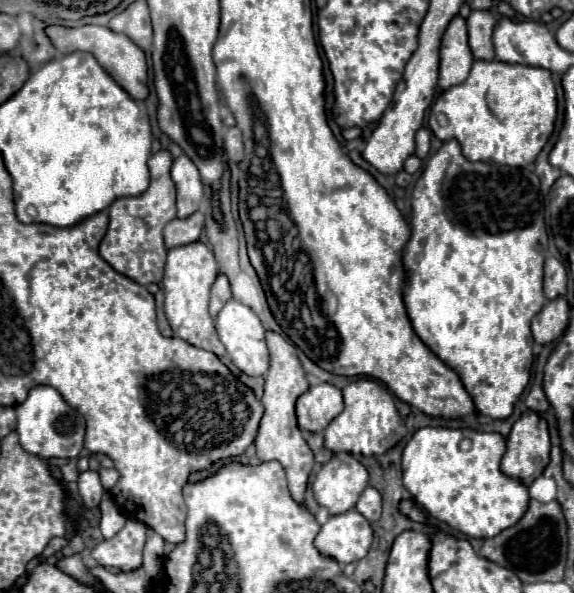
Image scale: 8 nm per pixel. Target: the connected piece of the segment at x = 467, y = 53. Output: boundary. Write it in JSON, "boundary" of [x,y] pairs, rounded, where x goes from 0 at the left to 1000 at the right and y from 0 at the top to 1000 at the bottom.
{"boundary":[[[793,27],[768,67],[768,111],[765,111],[765,155],[810,138],[824,108],[824,91],[814,74],[814,44],[807,27]]]}

